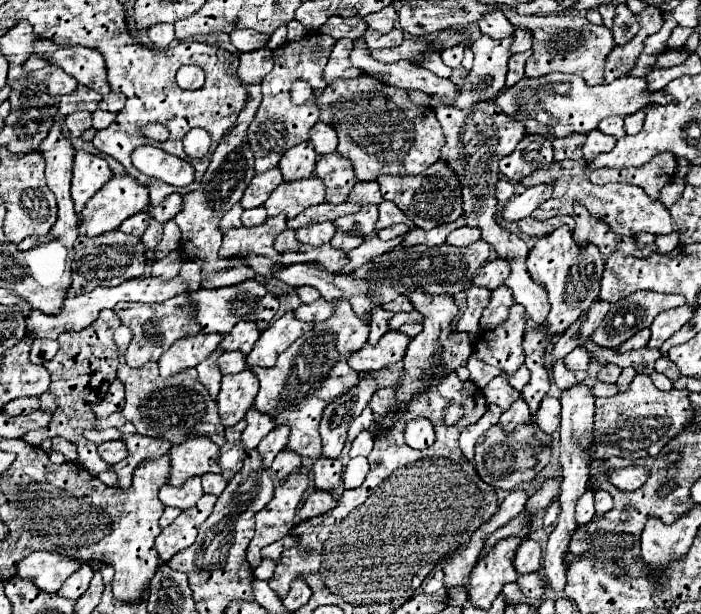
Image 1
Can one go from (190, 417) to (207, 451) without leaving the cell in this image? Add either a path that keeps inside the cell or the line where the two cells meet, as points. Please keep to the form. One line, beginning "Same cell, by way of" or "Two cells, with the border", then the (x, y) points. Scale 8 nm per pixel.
Two cells, with the border (172, 445), (182, 444), (185, 443), (187, 440), (196, 437), (207, 437), (210, 441), (213, 441), (215, 444), (217, 444), (217, 446), (220, 447)

